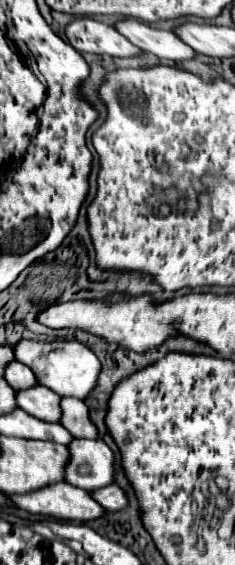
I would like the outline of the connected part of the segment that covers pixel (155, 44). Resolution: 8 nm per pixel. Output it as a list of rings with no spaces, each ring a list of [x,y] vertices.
[[[124,19],[116,21],[112,25],[120,35],[124,35],[132,45],[140,47],[146,53],[152,53],[162,59],[174,59],[174,61],[184,61],[184,59],[194,59],[194,51],[182,43],[172,31],[160,31],[154,27],[144,25],[142,21],[136,19]]]

